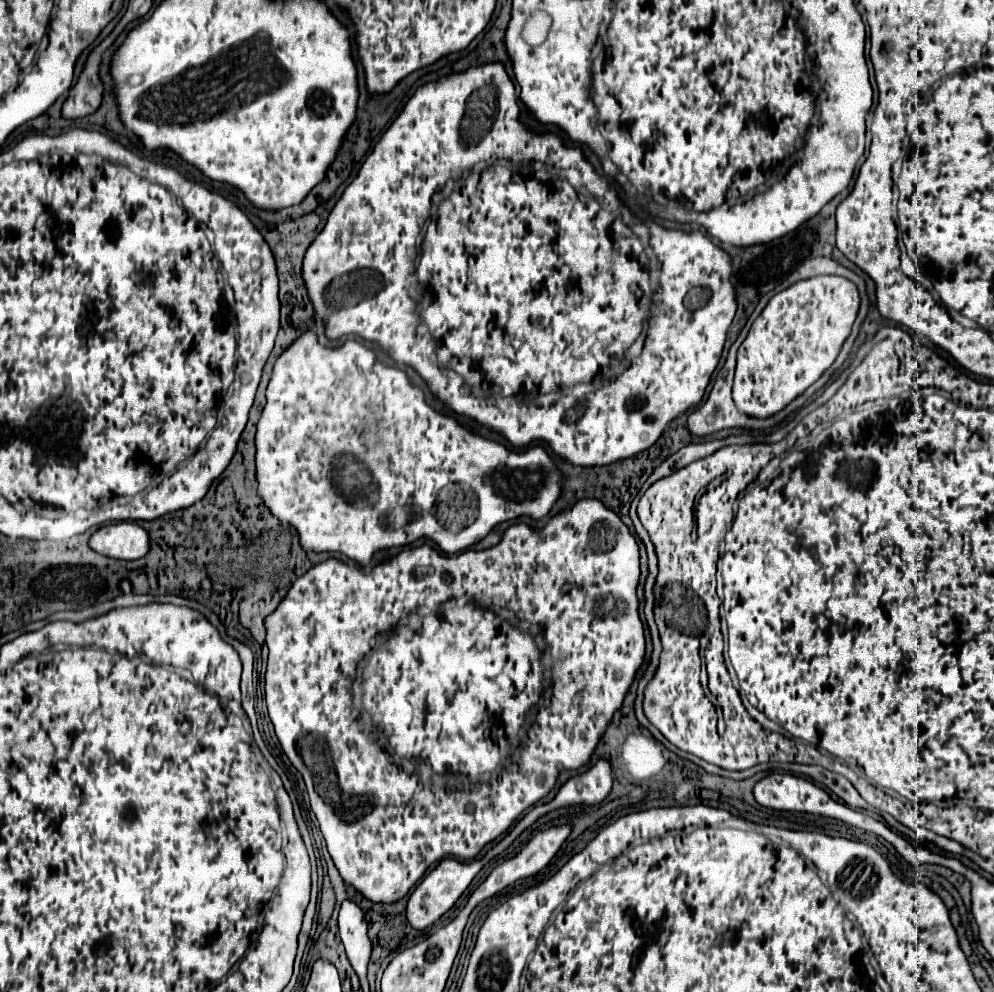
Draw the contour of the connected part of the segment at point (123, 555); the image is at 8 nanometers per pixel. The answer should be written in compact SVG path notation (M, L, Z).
M116 522L94 532L90 548L116 560L138 560L150 550L150 536L136 522Z

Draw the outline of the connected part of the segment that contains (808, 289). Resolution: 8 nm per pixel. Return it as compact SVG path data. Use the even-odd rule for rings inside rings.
M840 276L800 280L772 296L738 348L732 396L740 412L766 418L814 384L836 360L856 320L858 306L856 286Z

